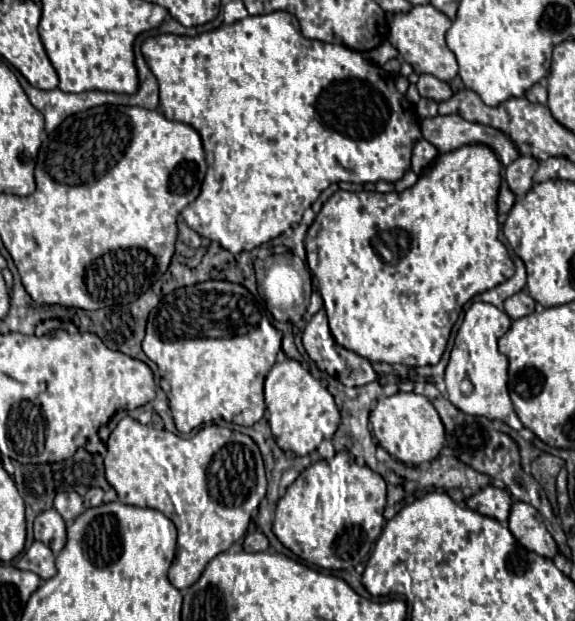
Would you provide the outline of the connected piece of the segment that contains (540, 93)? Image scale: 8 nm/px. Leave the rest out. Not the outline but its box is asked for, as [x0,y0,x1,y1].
[526,83,546,103]

